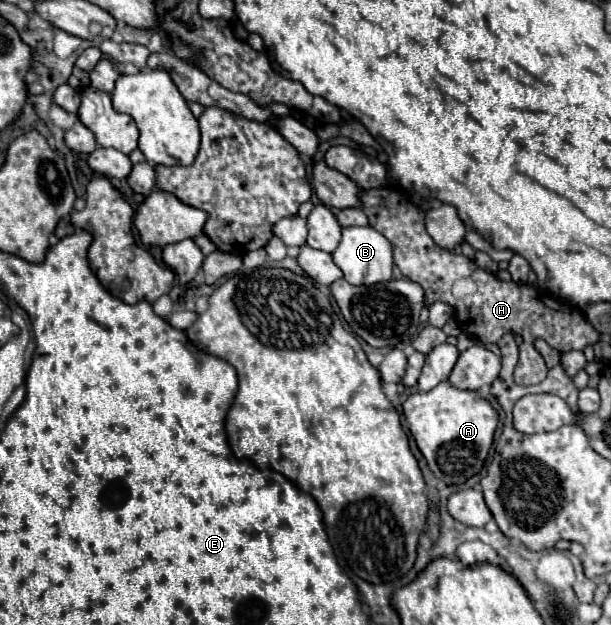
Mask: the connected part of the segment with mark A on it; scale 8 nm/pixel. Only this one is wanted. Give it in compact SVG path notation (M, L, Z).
M443 381L427 393L419 391L409 395L403 403L403 413L419 451L437 479L447 485L461 485L481 473L493 445L499 415L477 391L457 389L449 381Z

